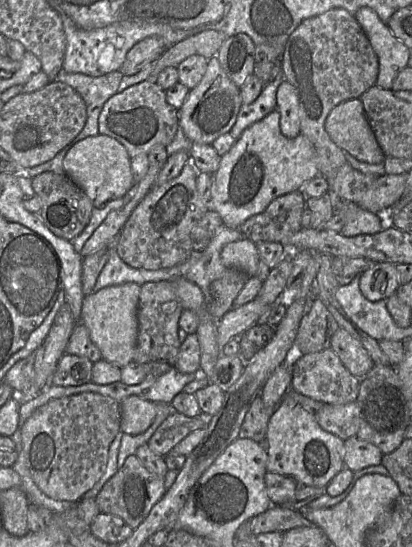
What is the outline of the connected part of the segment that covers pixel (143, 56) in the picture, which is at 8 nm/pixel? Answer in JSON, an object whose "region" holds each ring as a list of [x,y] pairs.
{"region":[[[160,37],[144,38],[128,51],[119,70],[123,76],[136,74],[146,65],[158,59],[165,49],[166,46]]]}

